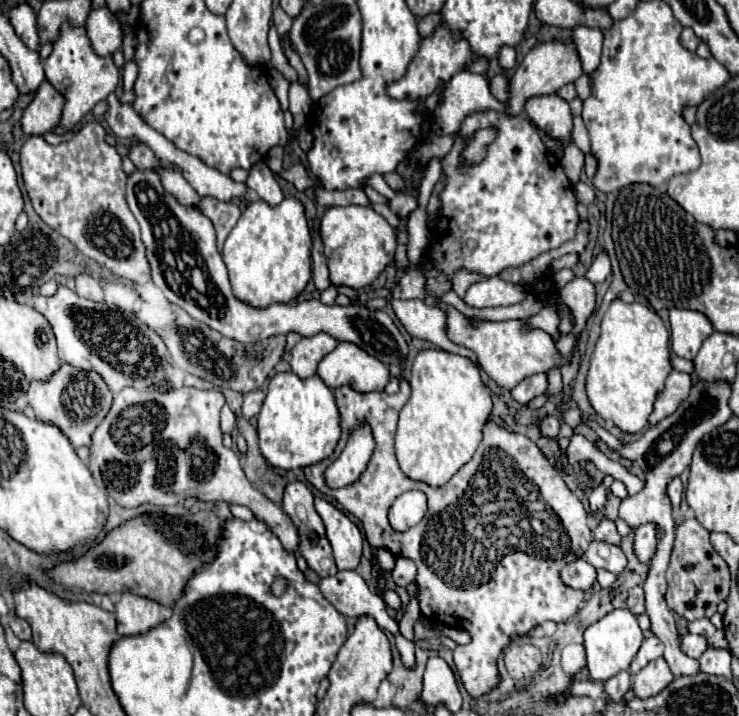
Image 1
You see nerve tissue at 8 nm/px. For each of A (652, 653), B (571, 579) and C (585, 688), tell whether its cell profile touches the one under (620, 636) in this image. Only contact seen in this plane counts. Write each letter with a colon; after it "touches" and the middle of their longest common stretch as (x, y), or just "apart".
A: touches (635, 654)
B: apart
C: touches (596, 681)

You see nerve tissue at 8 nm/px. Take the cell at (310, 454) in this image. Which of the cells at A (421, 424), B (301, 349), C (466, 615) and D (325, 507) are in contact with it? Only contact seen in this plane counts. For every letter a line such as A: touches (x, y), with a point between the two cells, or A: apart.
A: apart
B: touches (300, 377)
C: touches (340, 433)
D: apart

